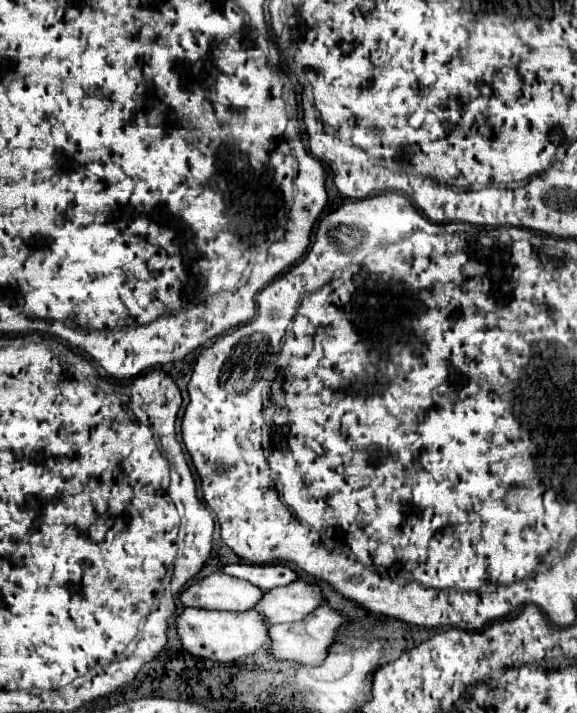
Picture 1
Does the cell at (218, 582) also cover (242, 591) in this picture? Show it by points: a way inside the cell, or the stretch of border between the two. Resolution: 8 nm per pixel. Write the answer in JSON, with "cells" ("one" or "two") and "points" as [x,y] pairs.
{"cells":"one","points":[[230,591]]}

